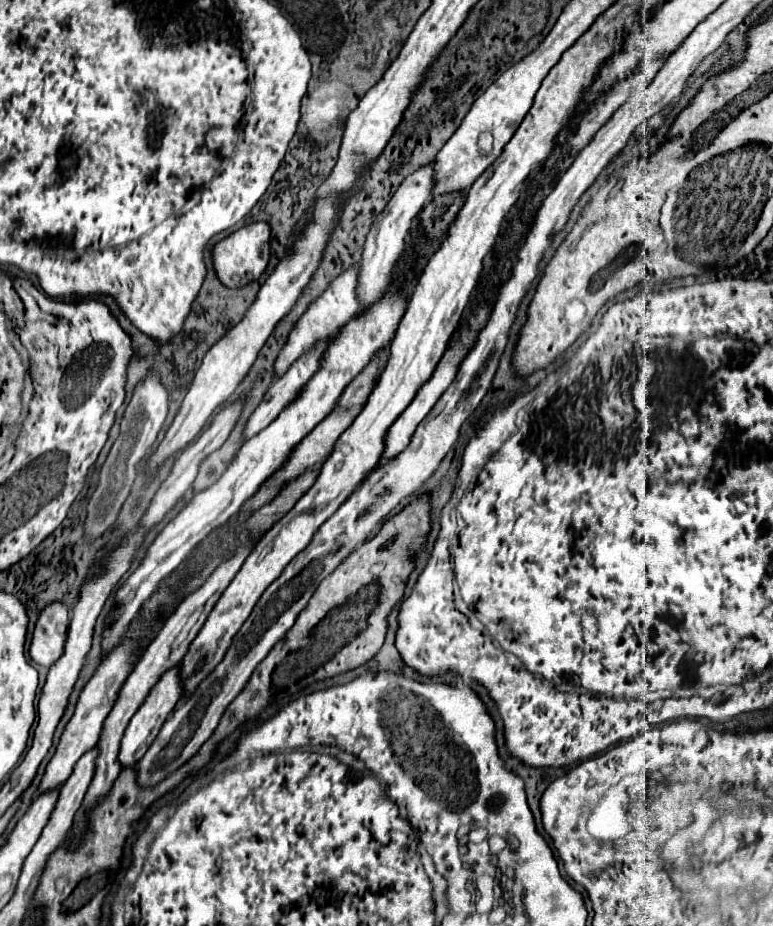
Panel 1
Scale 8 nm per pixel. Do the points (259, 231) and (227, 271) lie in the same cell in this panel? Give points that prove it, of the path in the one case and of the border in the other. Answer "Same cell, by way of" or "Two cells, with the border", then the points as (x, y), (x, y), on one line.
Same cell, by way of (229, 263)

